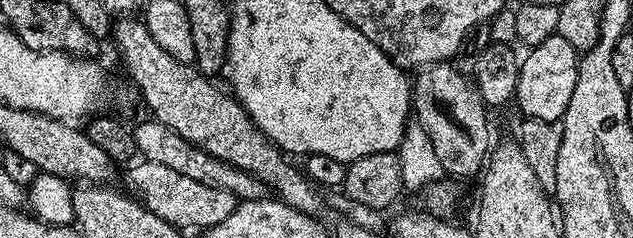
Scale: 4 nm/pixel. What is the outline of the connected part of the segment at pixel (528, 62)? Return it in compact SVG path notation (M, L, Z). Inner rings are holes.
M555 33L547 36L543 44L532 47L526 54L529 55L520 59L521 71L515 106L522 110L525 118L560 122L567 112L567 104L571 104L571 92L575 92L579 51L571 48L571 44L563 40L563 36Z

